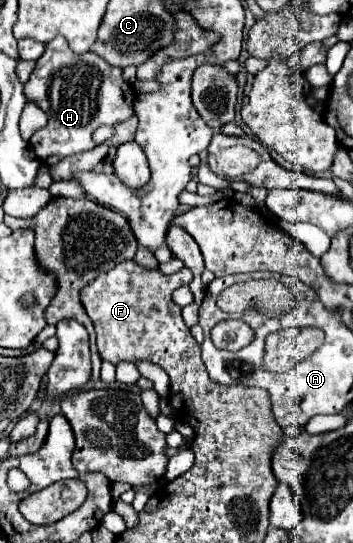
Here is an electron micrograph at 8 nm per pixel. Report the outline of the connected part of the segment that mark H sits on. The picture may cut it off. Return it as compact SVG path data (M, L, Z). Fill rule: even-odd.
M61 36L45 44L45 52L37 60L33 74L25 84L25 96L49 116L47 126L35 132L29 140L35 156L47 166L55 166L71 154L91 150L95 146L91 134L103 124L131 118L135 114L133 106L137 98L133 86L125 84L121 68L109 66L93 52L81 56L73 54Z

